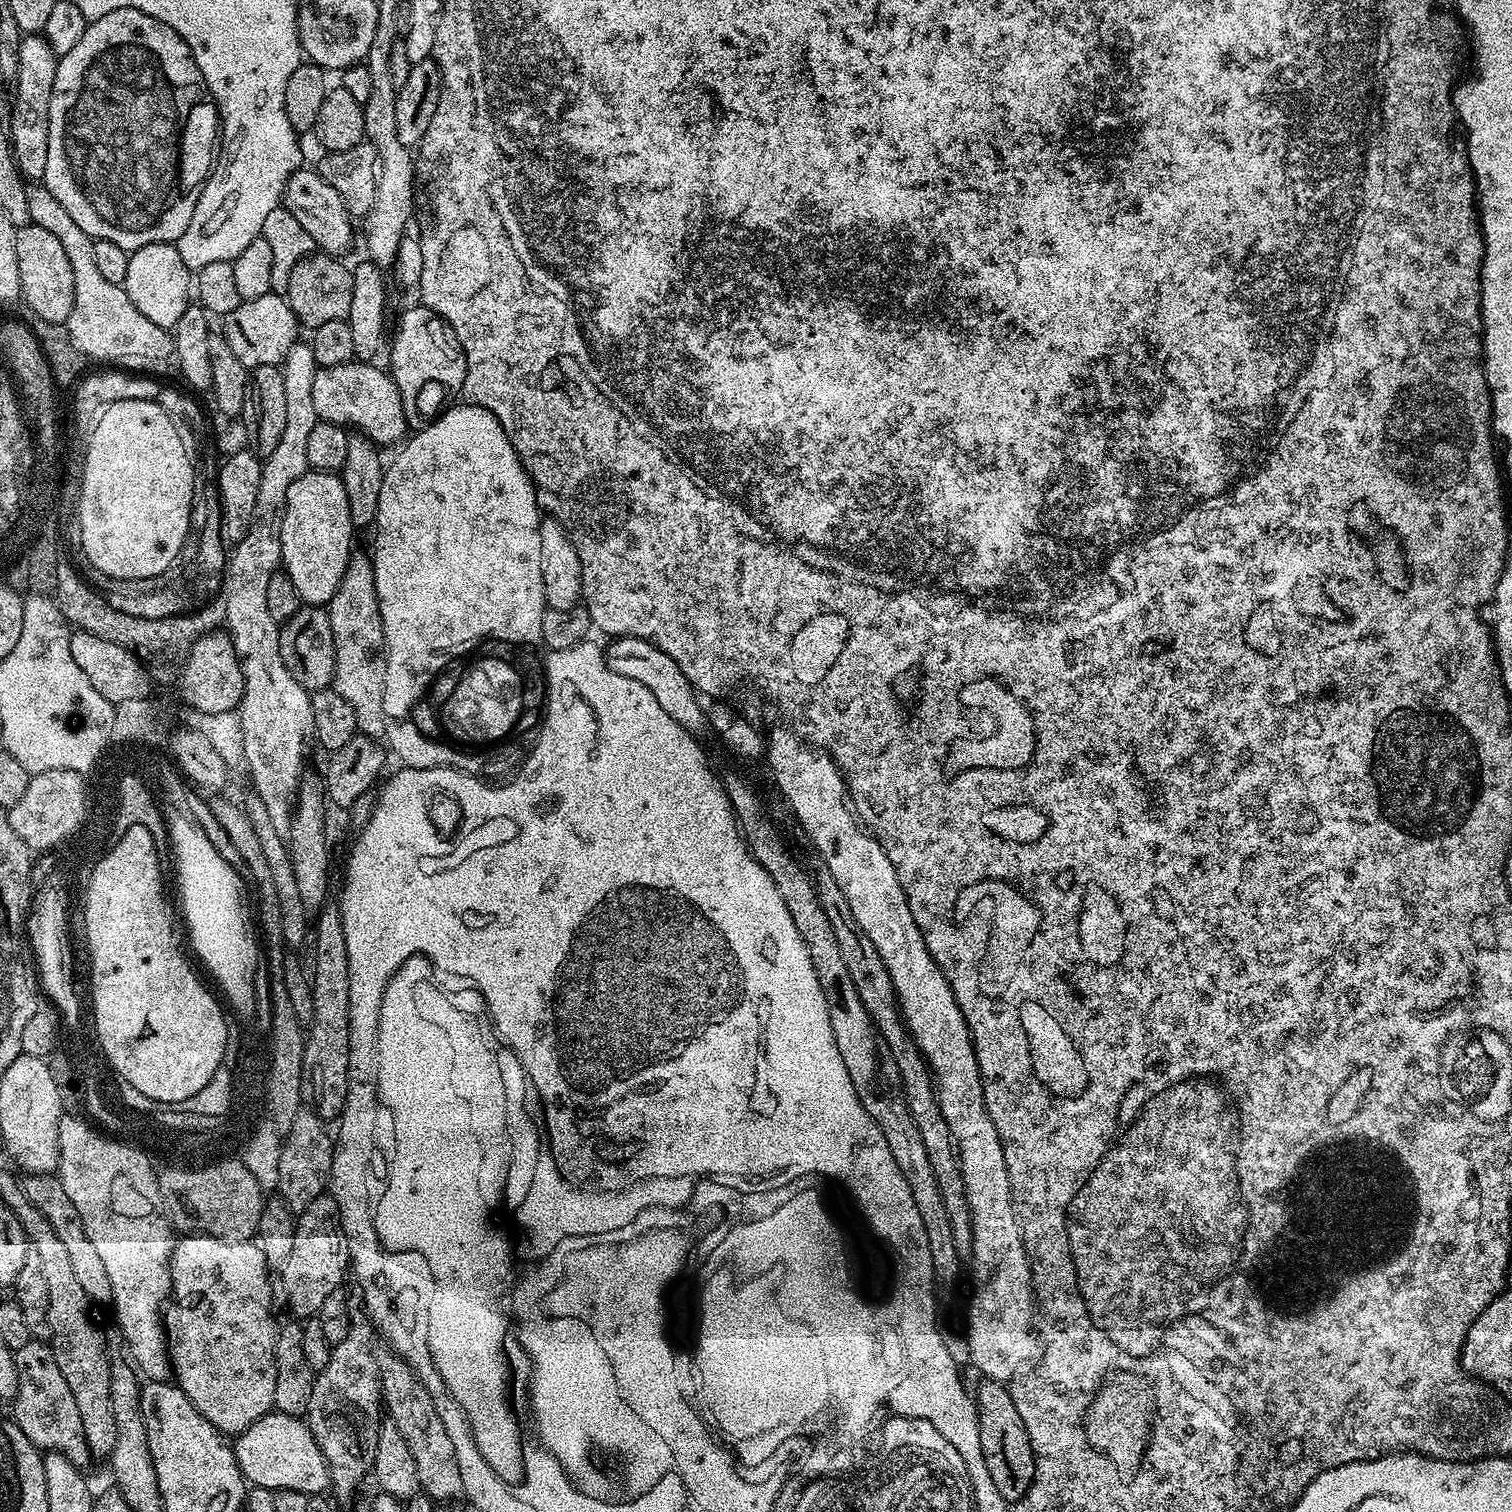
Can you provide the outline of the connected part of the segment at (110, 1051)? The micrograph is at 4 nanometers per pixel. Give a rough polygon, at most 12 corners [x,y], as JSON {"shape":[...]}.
{"shape":[[140,830],[84,896],[95,1039],[160,1102],[224,1063]]}

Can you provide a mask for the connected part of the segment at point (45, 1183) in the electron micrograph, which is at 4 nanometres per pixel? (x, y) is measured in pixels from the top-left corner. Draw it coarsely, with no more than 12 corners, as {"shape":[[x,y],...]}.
{"shape":[[28,1174],[28,1201],[54,1228],[93,1305],[110,1278],[59,1175]]}

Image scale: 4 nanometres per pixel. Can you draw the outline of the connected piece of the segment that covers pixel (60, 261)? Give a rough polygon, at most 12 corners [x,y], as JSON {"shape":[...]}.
{"shape":[[16,230],[20,295],[67,325],[74,270],[50,230]]}

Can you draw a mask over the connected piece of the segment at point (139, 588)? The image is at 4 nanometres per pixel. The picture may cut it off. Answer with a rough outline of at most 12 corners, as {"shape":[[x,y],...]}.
{"shape":[[194,480],[188,537],[162,574],[103,592],[154,620],[199,610],[226,567],[220,486]]}

